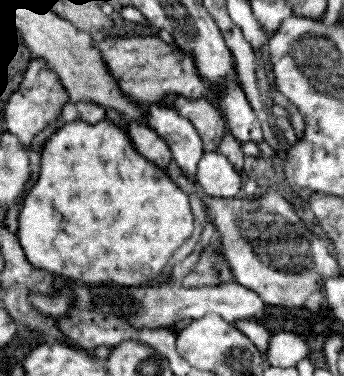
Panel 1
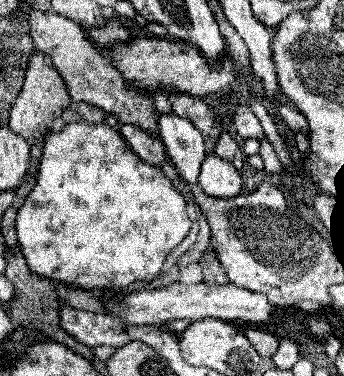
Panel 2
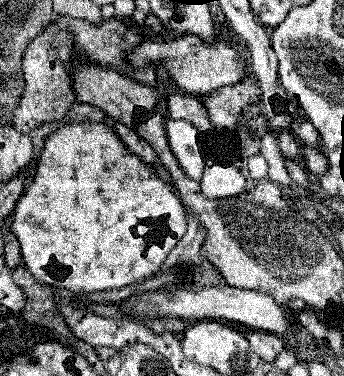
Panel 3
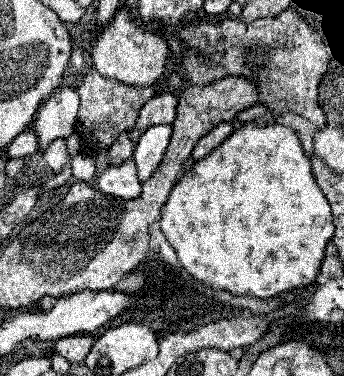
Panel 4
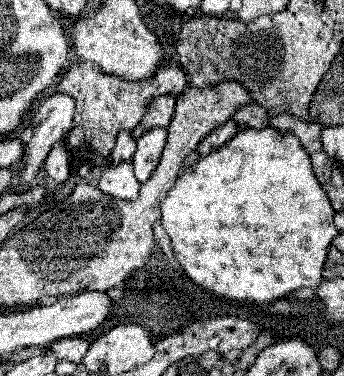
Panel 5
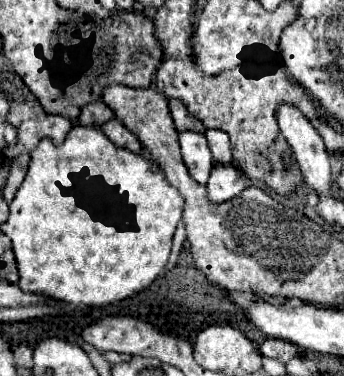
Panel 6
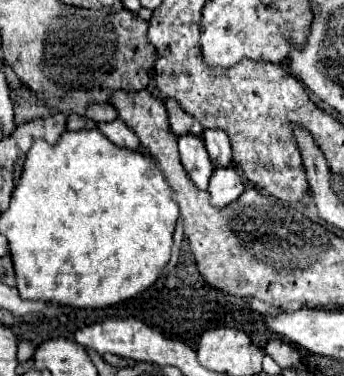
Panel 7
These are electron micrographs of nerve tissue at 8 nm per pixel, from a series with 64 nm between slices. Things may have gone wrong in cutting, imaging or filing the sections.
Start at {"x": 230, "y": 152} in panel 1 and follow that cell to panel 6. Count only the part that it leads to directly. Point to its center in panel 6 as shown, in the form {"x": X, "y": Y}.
{"x": 218, "y": 142}

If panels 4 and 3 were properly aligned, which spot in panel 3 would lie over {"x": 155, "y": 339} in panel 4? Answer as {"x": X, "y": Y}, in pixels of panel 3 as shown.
{"x": 188, "y": 339}

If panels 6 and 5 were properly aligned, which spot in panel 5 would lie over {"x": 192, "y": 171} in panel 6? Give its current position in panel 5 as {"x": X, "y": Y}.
{"x": 151, "y": 171}

